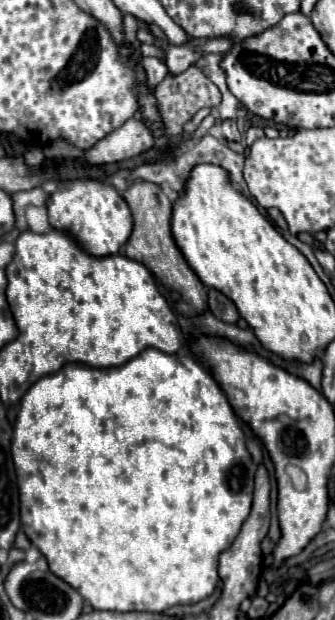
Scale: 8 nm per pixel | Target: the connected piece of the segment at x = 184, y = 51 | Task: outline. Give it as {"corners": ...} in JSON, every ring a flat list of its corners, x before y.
{"corners":[[157,38,155,46,161,46,165,50,165,64,169,68,169,72,181,74,185,72,189,66,193,66,201,54,209,54,209,52,217,52,217,54,225,54,231,48,231,38,209,38,209,40,189,40,183,46,173,46,173,44,165,44,163,40]]}

